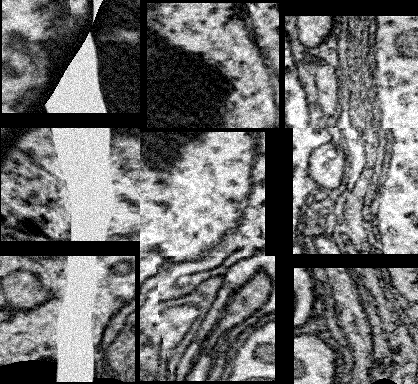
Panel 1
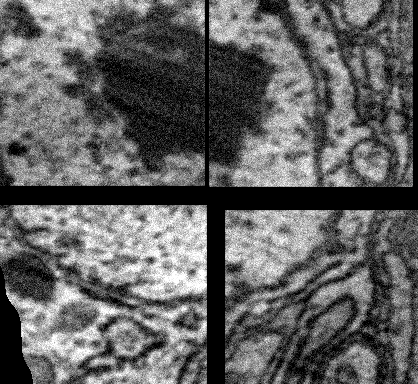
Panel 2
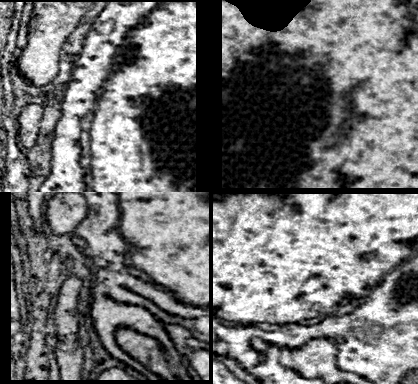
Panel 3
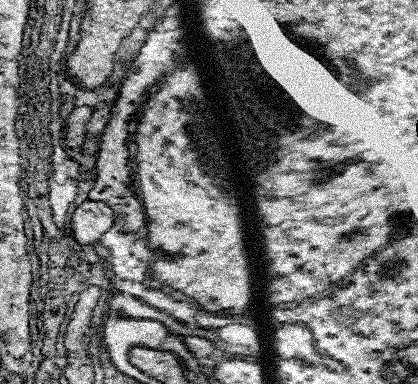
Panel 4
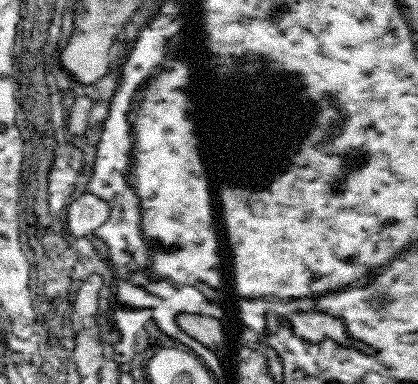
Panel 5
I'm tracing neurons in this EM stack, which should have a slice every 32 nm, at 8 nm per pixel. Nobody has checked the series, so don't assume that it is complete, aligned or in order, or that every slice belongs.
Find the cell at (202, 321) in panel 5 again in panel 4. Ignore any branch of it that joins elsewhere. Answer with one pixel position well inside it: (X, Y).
(164, 365)

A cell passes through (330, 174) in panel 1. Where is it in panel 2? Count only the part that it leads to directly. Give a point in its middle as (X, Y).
(370, 159)

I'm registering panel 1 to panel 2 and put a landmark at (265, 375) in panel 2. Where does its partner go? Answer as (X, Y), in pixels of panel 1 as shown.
(175, 352)

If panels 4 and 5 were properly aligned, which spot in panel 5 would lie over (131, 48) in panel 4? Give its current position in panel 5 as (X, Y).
(126, 44)

